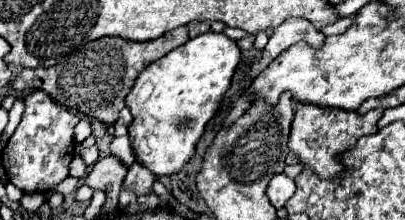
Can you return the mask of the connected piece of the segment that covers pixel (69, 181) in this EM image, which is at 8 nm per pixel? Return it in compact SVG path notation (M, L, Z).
M68 176L58 185L51 189L52 192L59 192L64 196L74 193L77 190L78 178Z

